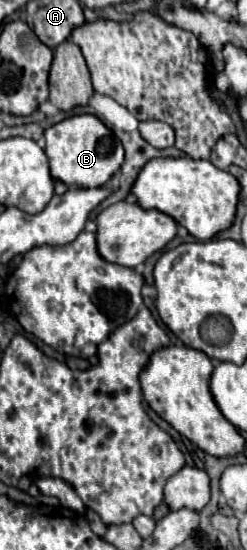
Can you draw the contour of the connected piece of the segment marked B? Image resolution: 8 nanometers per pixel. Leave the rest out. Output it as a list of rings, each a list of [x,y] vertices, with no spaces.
[[[75,115],[45,129],[45,141],[51,177],[63,181],[67,187],[103,187],[123,163],[121,141],[95,115]]]

